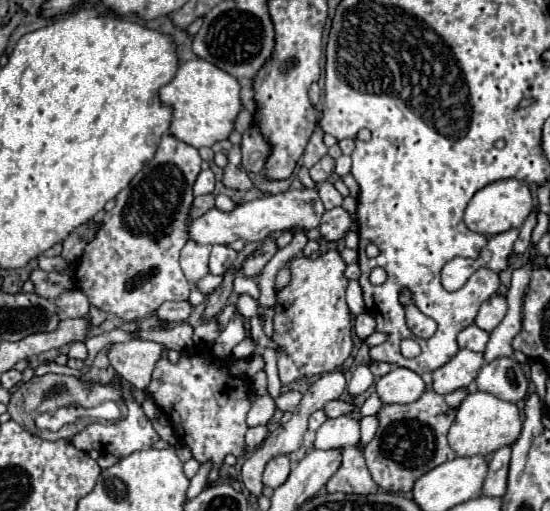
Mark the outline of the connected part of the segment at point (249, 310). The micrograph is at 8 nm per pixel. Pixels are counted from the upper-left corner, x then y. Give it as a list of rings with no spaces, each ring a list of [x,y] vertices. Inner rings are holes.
[[[241,294],[237,300],[237,312],[241,312],[245,316],[245,328],[247,328],[247,336],[249,336],[249,318],[257,316],[257,300],[249,294]]]

